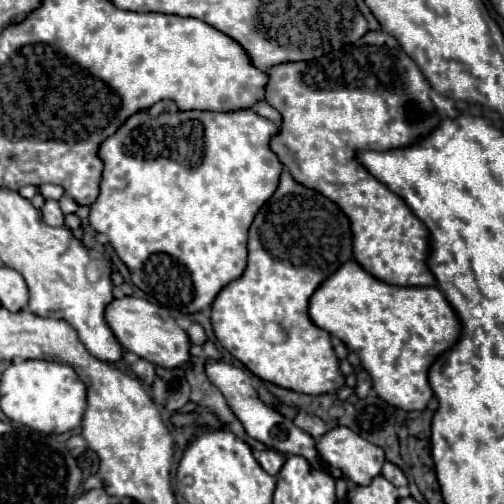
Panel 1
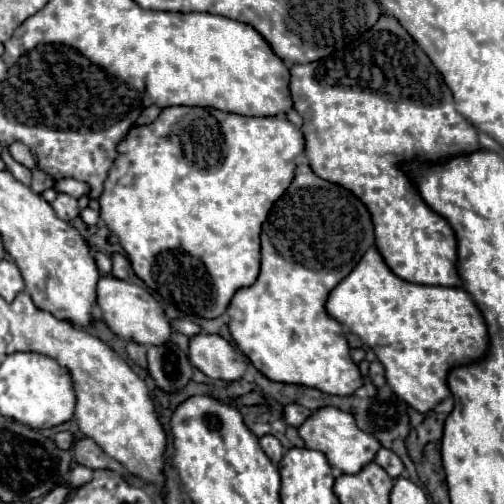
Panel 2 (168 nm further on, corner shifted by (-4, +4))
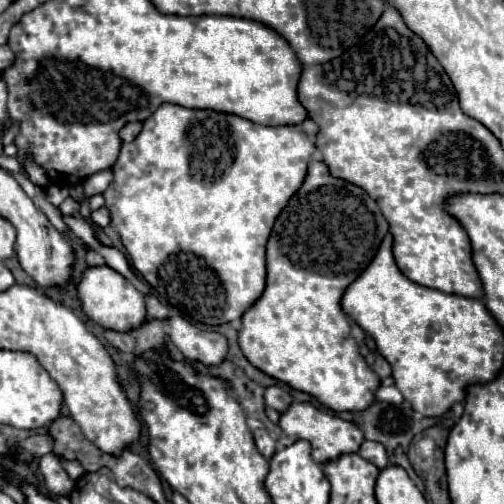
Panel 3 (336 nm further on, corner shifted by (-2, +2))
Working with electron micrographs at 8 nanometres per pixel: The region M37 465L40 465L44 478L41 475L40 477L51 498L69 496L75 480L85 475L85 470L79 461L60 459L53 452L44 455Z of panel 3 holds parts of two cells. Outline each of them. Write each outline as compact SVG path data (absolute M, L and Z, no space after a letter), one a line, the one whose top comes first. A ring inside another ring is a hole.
M53 452L48 453L37 462L37 465L40 465L40 471L42 471L44 478L41 475L40 477L44 481L45 488L51 498L69 496L75 480L71 479L68 473L64 471L58 455Z
M60 459L60 464L73 480L78 480L79 477L85 475L85 470L79 461Z

